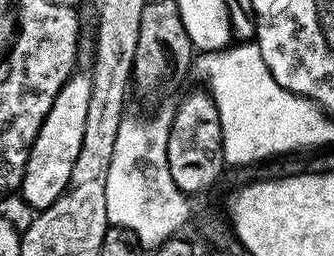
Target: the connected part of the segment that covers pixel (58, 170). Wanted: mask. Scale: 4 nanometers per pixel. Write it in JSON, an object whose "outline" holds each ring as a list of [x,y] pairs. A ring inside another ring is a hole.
{"outline":[[[78,70],[73,76],[70,76],[68,82],[60,90],[60,94],[56,94],[56,98],[36,134],[34,145],[30,147],[30,157],[24,170],[20,196],[23,196],[34,207],[34,210],[52,206],[52,202],[56,202],[60,198],[60,194],[66,189],[72,178],[72,170],[76,166],[76,154],[80,154],[80,142],[84,142],[84,118],[88,118],[88,98],[92,98],[90,75],[89,71]]]}

